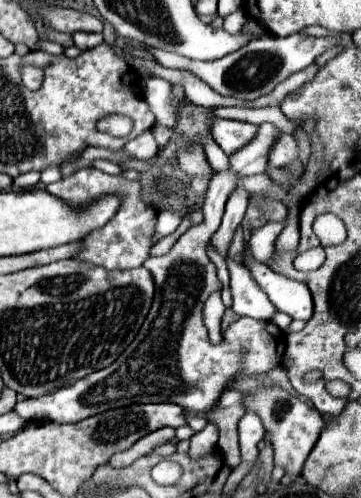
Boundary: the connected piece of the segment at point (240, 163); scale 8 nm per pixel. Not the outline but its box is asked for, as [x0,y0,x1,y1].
[16,122,286,424]

